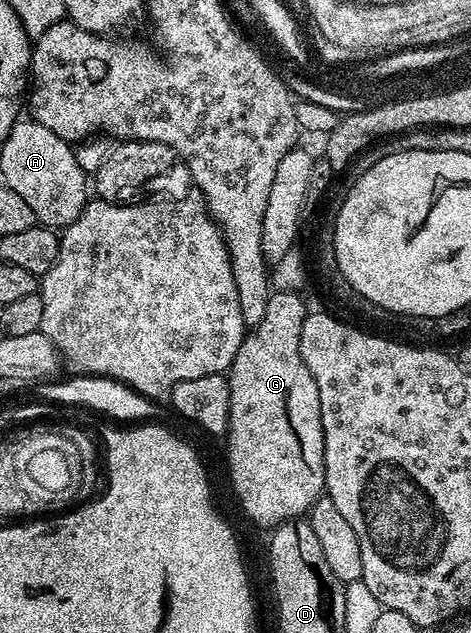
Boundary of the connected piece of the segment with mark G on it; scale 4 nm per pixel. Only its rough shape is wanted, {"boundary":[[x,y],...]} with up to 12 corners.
{"boundary":[[271,293],[228,371],[226,466],[258,526],[326,489],[307,299]]}

